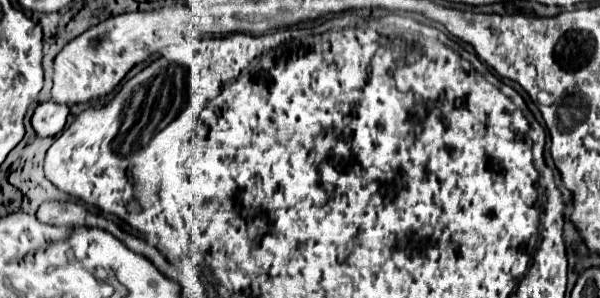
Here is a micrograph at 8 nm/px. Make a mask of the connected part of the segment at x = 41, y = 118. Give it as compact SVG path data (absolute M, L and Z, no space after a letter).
M48 101L48 103L42 103L36 107L30 123L38 137L52 137L64 129L66 117L68 117L66 105L56 105L56 103Z

